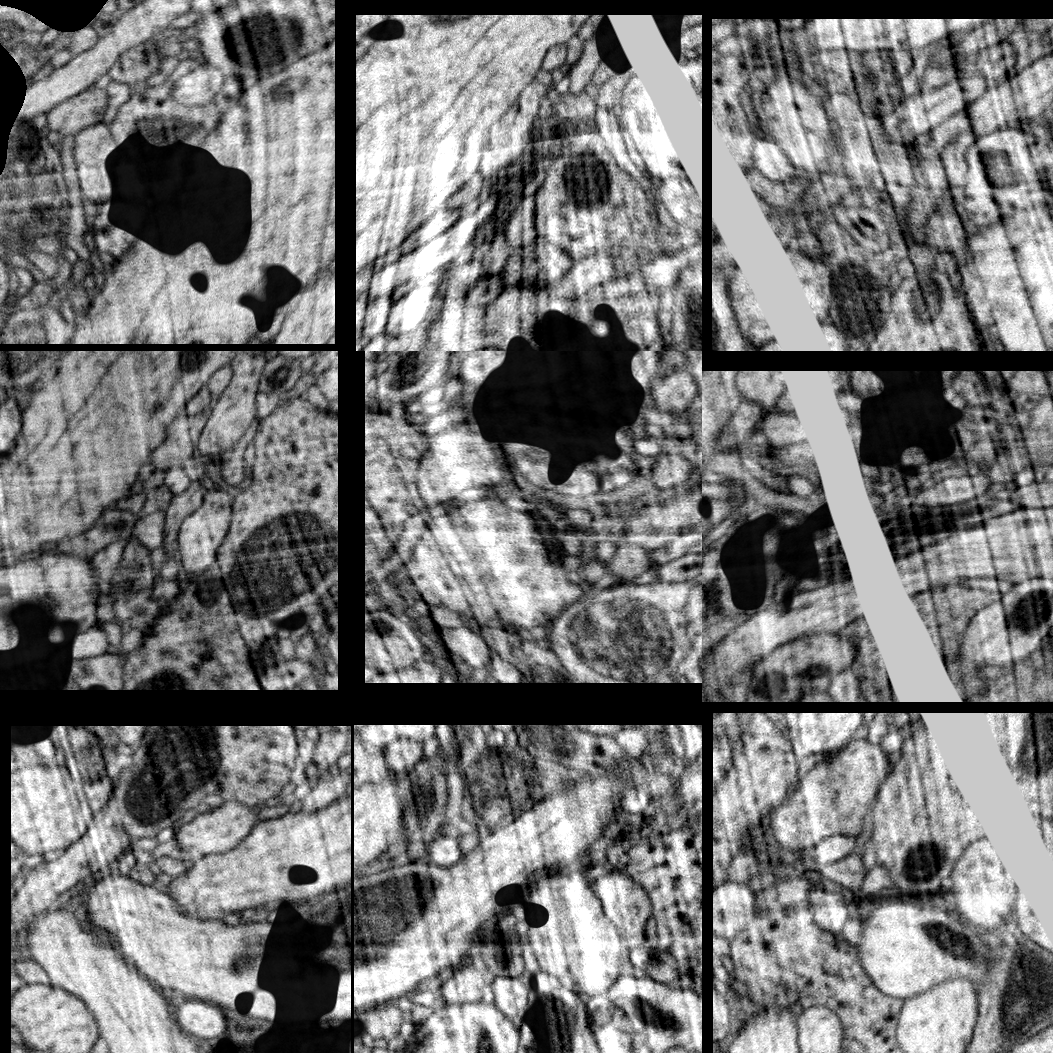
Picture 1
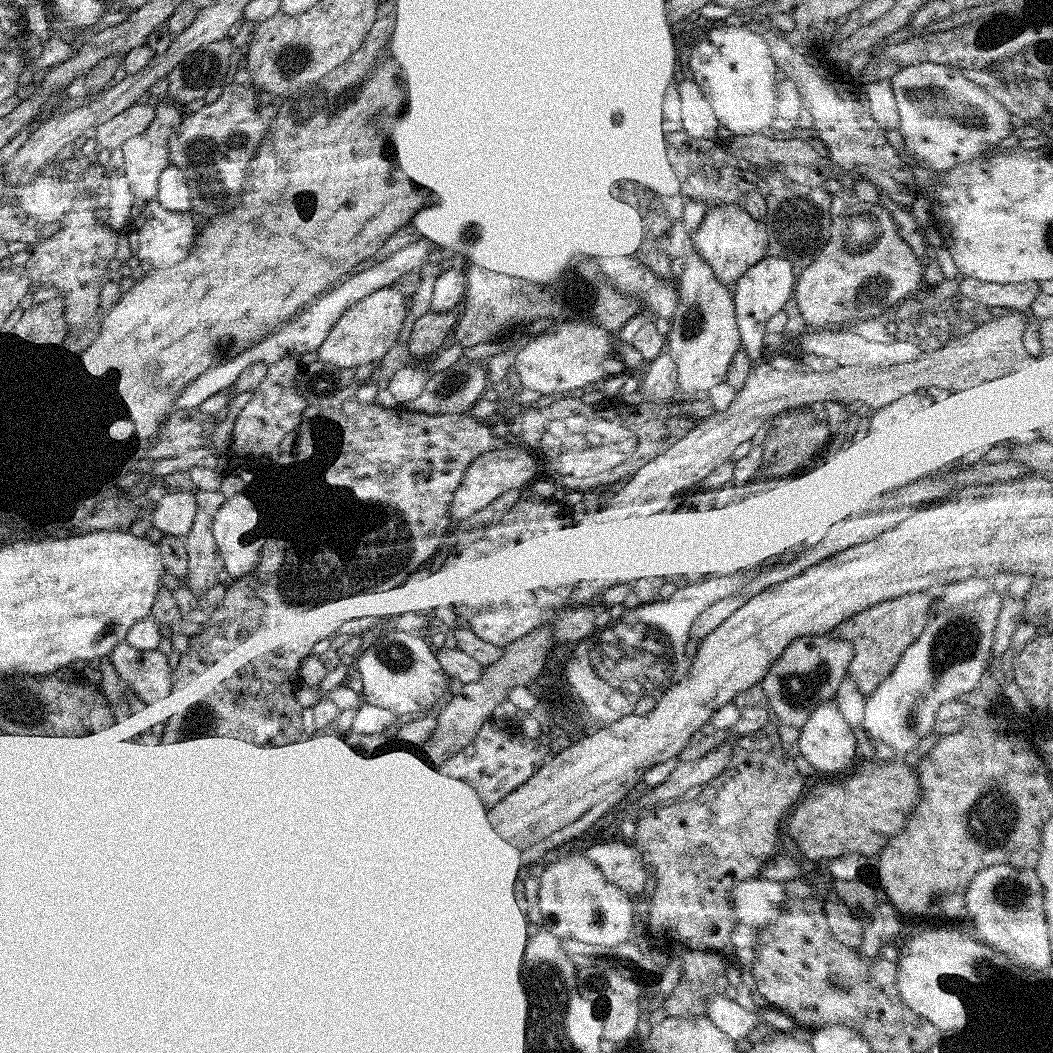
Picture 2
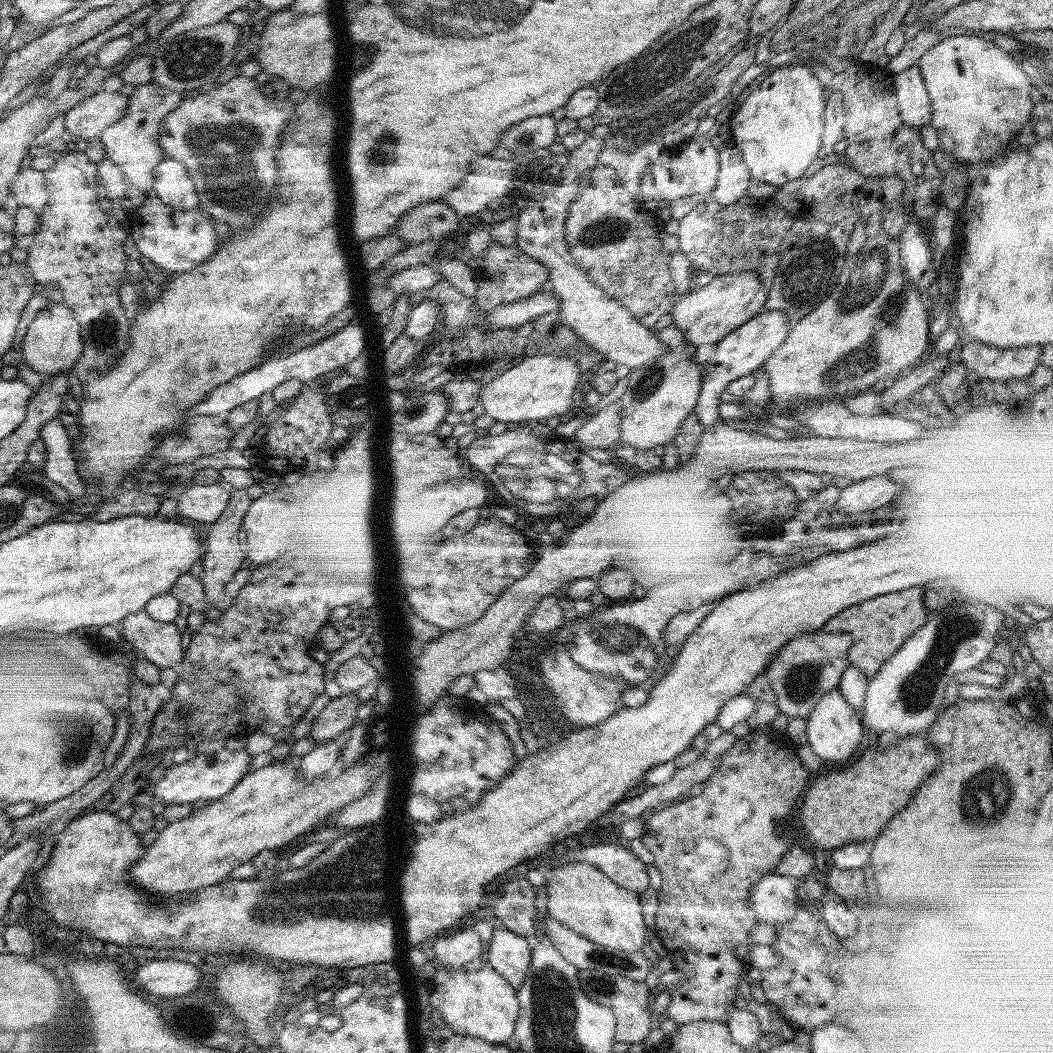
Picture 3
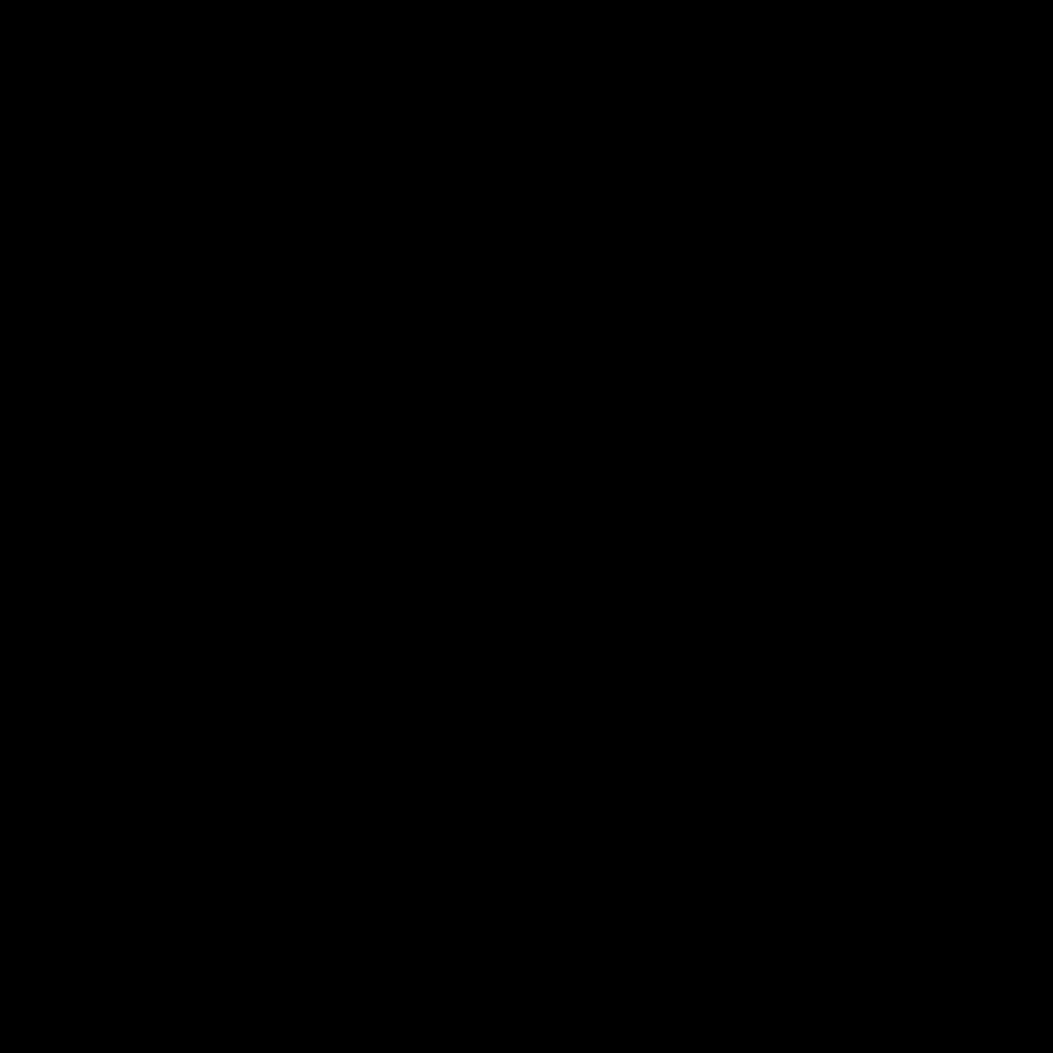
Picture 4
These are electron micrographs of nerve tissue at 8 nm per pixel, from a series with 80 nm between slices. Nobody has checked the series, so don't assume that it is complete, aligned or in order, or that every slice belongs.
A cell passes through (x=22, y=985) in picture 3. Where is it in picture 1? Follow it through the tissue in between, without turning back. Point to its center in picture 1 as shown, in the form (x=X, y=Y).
(x=56, y=1023)

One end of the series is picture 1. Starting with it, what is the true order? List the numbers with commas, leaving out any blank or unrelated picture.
1, 2, 3

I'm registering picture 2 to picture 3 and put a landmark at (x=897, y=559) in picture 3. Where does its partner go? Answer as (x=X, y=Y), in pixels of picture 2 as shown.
(x=907, y=556)

